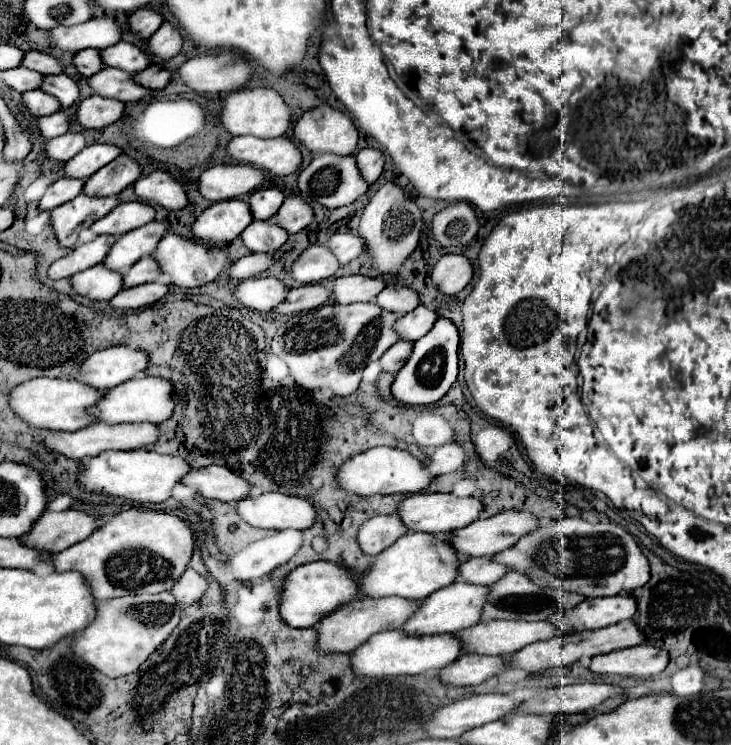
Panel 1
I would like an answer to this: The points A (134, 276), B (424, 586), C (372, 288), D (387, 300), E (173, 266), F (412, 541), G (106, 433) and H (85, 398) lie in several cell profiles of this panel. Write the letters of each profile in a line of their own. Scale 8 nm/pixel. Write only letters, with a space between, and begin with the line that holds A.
A
B F
C
D
E
G
H

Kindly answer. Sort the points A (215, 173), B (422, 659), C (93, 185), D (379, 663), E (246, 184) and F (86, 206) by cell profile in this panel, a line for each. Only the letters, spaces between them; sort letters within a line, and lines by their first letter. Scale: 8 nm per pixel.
A E
B D
C
F

